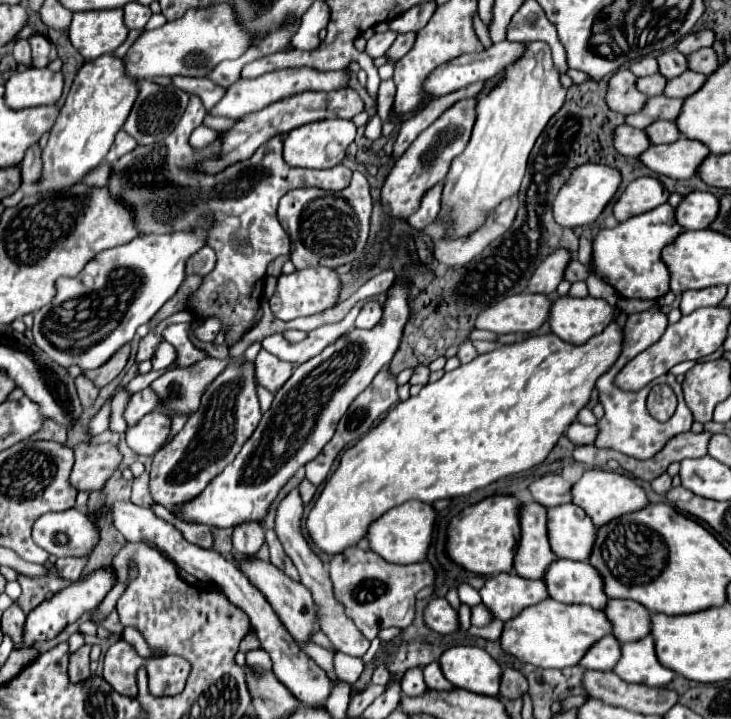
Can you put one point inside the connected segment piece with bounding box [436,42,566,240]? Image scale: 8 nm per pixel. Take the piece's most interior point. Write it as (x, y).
(508, 120)

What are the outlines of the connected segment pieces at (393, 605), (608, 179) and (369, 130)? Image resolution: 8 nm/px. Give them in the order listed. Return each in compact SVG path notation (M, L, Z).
M350 548L346 554L330 560L328 566L334 598L344 606L346 616L356 624L356 628L368 638L378 638L378 632L390 626L406 628L414 620L414 596L422 588L434 586L436 572L430 562L418 564L392 564L386 562L376 552L364 552L360 548Z
M604 164L578 166L578 170L574 170L574 174L570 174L568 182L562 186L562 190L558 192L558 198L554 200L556 222L560 226L568 226L568 228L594 224L598 220L598 216L604 212L604 208L608 206L608 202L614 198L620 182L622 182L622 174L612 166L604 166Z
M378 115L372 117L365 127L364 135L368 139L377 140L382 136L383 123Z

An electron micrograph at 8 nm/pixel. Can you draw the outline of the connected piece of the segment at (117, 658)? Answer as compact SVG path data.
M116 642L108 648L104 658L104 678L110 682L110 686L124 696L136 694L136 670L138 666L144 666L144 658L136 654L132 646L126 646L126 642Z

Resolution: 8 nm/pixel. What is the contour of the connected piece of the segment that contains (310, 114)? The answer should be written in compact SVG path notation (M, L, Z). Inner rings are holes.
M340 88L336 92L302 92L302 94L296 94L296 96L290 96L290 98L284 98L284 100L278 100L258 112L252 112L248 116L242 116L240 122L222 132L224 136L224 146L222 146L222 154L214 160L204 160L198 168L202 172L216 172L218 168L224 168L228 164L234 164L238 160L244 160L244 158L250 158L250 154L254 154L254 150L258 146L262 146L268 138L276 136L276 134L288 134L290 130L302 126L302 124L308 124L308 122L314 122L314 120L324 120L324 118L354 118L356 114L360 114L364 110L364 102L362 98L358 96L358 92L354 92L352 88Z

